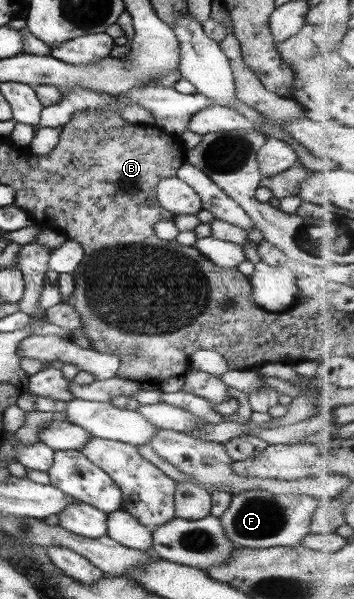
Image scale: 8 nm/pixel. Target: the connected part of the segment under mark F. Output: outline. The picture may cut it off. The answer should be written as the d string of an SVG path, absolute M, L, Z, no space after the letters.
M244 490L232 496L226 512L220 517L224 534L237 547L270 548L300 547L302 538L310 533L310 523L324 498L306 494L270 494L266 490Z

